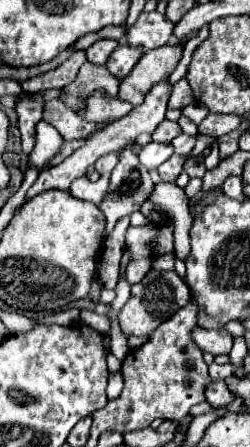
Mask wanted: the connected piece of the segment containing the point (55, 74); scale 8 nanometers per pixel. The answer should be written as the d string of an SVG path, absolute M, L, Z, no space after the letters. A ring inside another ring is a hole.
M76 51L58 69L52 69L48 73L38 75L38 77L26 79L22 83L22 89L24 89L24 93L36 93L36 91L44 91L44 89L60 89L60 87L64 87L64 85L74 81L78 69L86 61L88 61L86 59L86 51Z

